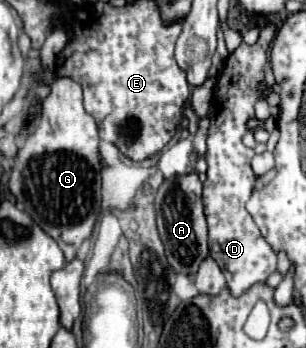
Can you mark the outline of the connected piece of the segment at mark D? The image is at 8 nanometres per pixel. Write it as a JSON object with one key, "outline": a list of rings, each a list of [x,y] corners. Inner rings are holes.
{"outline":[[[271,21],[262,28],[257,44],[241,44],[233,54],[229,54],[221,78],[215,90],[215,110],[211,114],[211,126],[207,134],[207,180],[203,182],[203,208],[209,226],[209,256],[225,272],[227,288],[233,296],[241,296],[245,290],[257,282],[265,282],[269,274],[275,272],[277,256],[271,246],[261,236],[251,214],[245,210],[245,202],[253,192],[255,174],[251,170],[253,150],[245,148],[241,138],[247,132],[247,118],[255,114],[257,84],[263,80],[263,68],[269,64],[267,50],[278,27]]]}

